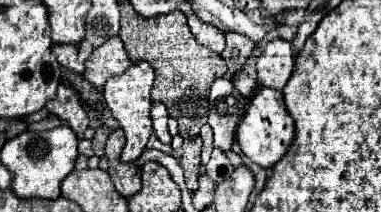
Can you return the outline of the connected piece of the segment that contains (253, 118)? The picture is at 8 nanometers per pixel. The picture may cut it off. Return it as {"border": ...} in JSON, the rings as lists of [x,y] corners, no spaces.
{"border":[[[265,87],[257,89],[243,121],[237,127],[237,141],[241,145],[243,155],[247,155],[259,167],[265,167],[265,169],[273,167],[285,155],[289,143],[293,141],[293,135],[295,135],[295,123],[285,107],[283,93],[275,89],[265,89]]]}

